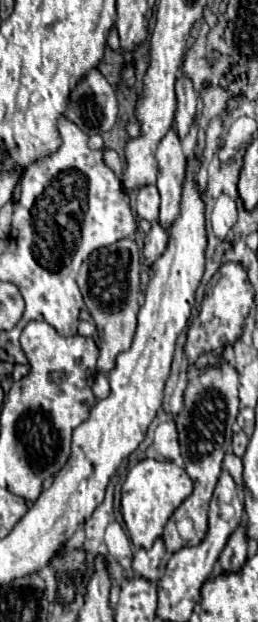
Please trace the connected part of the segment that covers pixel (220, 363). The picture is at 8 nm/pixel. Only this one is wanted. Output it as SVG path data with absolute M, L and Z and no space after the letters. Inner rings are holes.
M205 353L197 359L195 365L187 369L187 389L185 389L185 409L175 417L177 431L179 431L179 443L181 443L181 455L185 459L185 471L189 473L195 489L193 493L181 503L181 507L173 513L169 523L163 531L163 541L167 553L175 553L177 549L185 545L197 545L203 541L207 533L207 511L209 501L217 483L217 477L221 473L223 455L231 443L233 435L233 423L239 409L239 379L237 371L215 353ZM189 517L195 525L195 537L193 541L185 543L177 533L177 521Z

